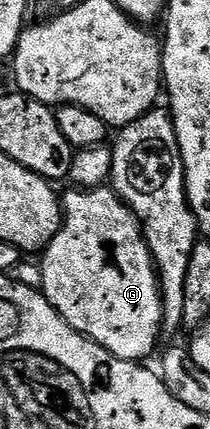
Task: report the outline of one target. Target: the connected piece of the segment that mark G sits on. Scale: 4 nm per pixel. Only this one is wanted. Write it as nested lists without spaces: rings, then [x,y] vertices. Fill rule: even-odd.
[[[110,187],[85,188],[82,190],[71,190],[68,196],[64,195],[61,200],[63,206],[63,225],[61,230],[53,238],[53,242],[42,253],[43,259],[43,284],[41,291],[47,300],[59,311],[61,318],[73,326],[82,336],[88,336],[93,342],[97,342],[109,354],[113,354],[122,360],[133,360],[136,362],[146,361],[146,356],[155,348],[155,343],[161,337],[163,326],[163,295],[159,292],[159,278],[155,270],[155,263],[151,257],[151,251],[146,240],[143,239],[143,227],[139,224],[139,219],[131,213],[126,202],[117,195]]]

